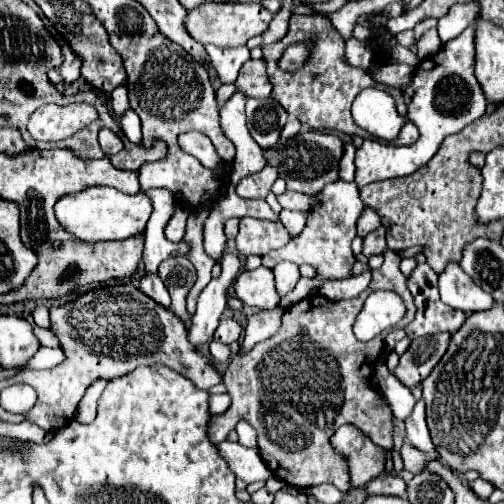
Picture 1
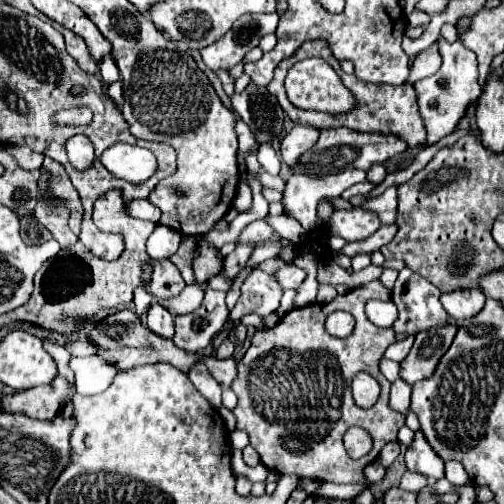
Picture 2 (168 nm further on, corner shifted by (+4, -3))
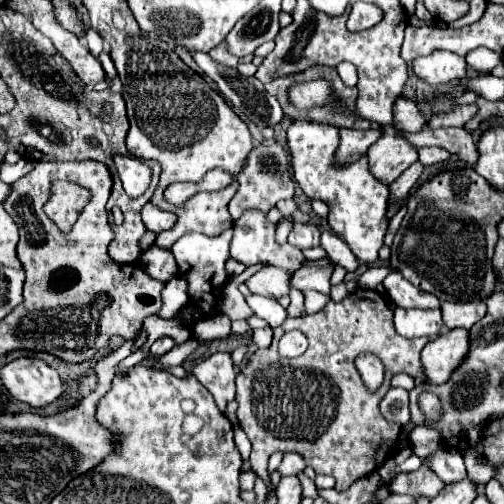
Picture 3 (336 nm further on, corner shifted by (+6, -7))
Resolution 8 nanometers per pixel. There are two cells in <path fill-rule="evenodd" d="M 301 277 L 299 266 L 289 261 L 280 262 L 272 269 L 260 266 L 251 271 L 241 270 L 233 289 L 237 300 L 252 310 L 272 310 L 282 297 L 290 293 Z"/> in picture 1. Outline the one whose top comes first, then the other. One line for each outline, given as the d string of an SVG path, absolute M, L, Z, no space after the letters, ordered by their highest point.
M289 261L278 263L271 270L280 298L290 293L296 287L296 283L298 283L301 277L299 266Z
M268 267L241 270L233 287L237 300L243 301L248 309L256 307L254 311L275 309L281 300L273 272Z

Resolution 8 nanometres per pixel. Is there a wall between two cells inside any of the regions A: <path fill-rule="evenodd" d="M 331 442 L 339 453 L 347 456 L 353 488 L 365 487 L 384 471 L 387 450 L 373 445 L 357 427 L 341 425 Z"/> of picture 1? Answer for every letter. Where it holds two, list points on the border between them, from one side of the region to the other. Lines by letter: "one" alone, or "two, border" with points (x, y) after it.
A: one

